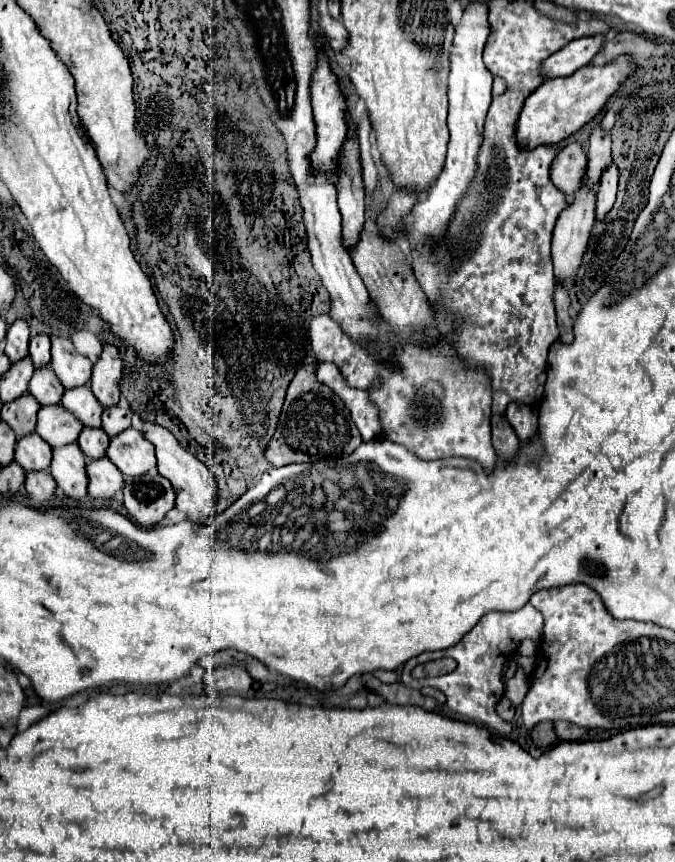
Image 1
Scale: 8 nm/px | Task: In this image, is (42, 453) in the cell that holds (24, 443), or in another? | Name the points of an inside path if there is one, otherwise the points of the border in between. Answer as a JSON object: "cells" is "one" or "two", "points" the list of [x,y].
{"cells":"one","points":[[33,450]]}

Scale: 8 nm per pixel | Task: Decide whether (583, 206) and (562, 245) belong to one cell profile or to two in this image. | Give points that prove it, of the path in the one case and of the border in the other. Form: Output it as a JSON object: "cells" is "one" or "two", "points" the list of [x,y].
{"cells":"one","points":[[566,235]]}

